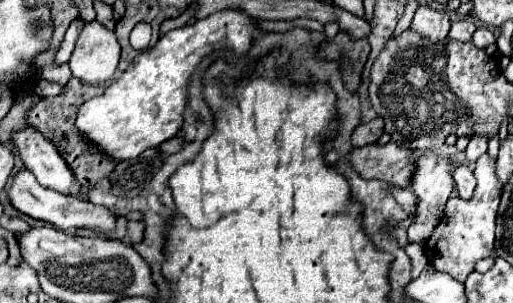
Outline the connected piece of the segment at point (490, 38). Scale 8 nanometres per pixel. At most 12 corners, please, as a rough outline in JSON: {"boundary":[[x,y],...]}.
{"boundary":[[486,27],[476,29],[472,41],[480,49],[496,43],[496,37]]}

